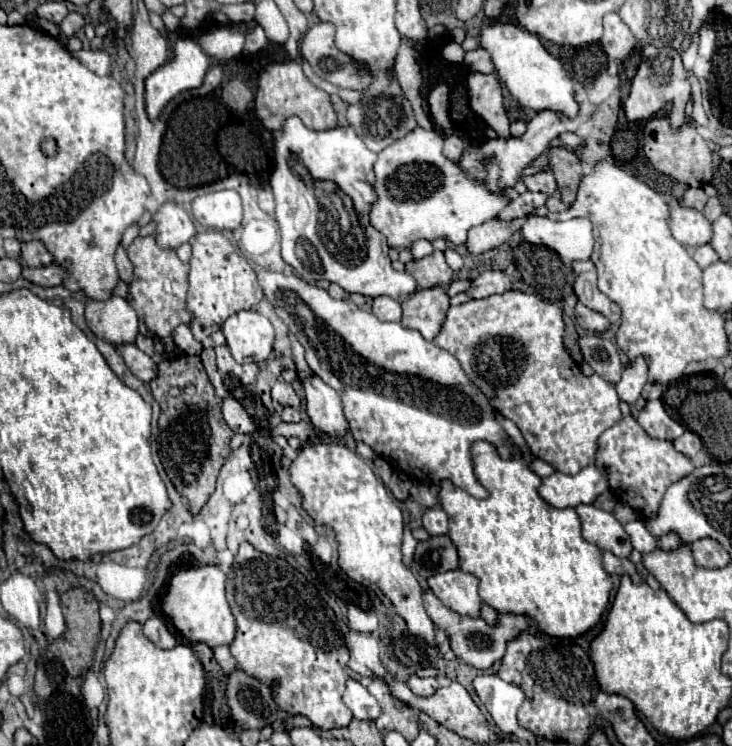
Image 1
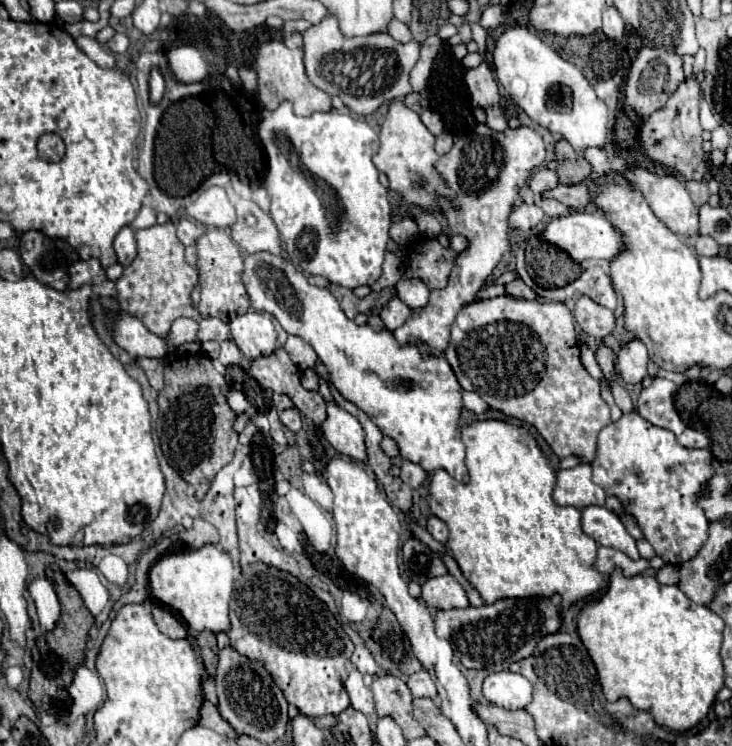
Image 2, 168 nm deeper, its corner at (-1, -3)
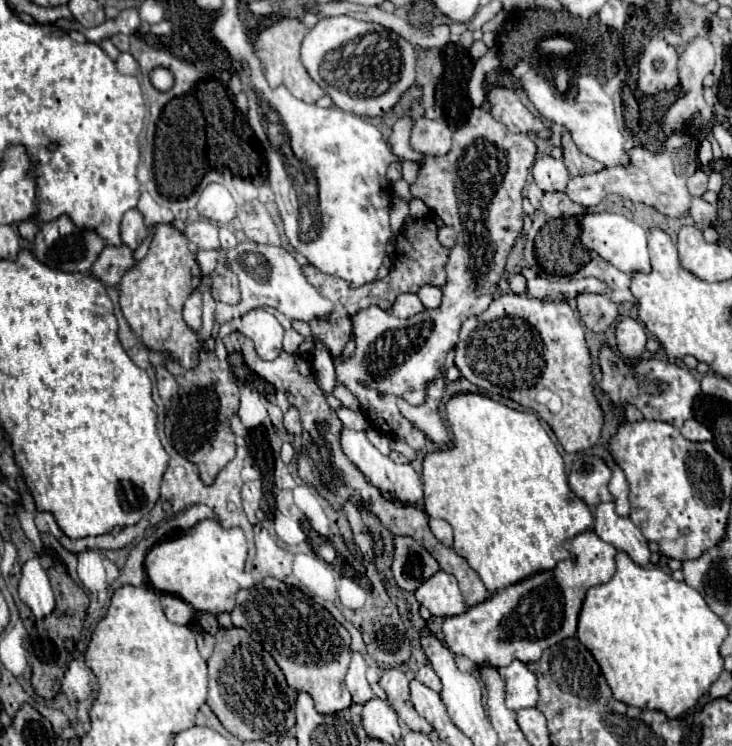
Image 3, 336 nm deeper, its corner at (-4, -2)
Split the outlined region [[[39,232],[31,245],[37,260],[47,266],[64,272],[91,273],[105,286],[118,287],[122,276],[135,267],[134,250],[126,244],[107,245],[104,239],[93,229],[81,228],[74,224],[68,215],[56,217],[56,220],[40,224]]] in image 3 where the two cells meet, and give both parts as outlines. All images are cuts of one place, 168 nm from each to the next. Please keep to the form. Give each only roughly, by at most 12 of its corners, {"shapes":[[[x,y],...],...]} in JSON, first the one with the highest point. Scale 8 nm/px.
{"shapes":[[[68,215],[40,224],[37,260],[91,273],[107,243]],[[107,245],[91,268],[105,286],[118,287],[135,267],[134,250]]]}

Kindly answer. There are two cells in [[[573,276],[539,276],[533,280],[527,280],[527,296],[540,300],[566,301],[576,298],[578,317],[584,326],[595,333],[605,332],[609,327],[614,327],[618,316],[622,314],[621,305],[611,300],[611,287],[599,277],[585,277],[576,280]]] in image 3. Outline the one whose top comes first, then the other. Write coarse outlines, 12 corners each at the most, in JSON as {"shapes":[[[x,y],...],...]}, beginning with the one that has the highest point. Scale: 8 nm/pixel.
{"shapes":[[[539,276],[527,296],[566,301],[584,293],[611,295],[599,277]],[[610,295],[577,296],[578,317],[595,333],[614,327],[621,305]]]}

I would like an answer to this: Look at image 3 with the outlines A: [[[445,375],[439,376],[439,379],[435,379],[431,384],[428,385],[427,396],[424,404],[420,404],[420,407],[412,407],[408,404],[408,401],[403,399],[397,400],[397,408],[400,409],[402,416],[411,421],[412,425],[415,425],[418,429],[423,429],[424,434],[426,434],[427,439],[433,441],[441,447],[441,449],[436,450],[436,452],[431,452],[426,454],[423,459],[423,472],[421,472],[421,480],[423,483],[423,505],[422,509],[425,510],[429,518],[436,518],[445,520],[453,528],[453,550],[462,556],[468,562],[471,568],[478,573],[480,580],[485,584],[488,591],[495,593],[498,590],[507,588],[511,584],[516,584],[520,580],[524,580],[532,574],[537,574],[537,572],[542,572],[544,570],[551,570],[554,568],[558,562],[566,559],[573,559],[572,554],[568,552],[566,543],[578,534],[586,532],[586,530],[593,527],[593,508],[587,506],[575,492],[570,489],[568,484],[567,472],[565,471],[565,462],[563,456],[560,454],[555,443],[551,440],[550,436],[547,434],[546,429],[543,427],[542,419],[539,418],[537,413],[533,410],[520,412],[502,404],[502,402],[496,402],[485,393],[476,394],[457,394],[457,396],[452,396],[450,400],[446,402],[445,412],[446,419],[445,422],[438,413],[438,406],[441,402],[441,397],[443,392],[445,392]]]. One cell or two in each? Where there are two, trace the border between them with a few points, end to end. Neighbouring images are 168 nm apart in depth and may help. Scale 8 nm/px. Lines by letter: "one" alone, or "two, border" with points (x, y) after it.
A: two, border (446, 422), (451, 442), (441, 448)

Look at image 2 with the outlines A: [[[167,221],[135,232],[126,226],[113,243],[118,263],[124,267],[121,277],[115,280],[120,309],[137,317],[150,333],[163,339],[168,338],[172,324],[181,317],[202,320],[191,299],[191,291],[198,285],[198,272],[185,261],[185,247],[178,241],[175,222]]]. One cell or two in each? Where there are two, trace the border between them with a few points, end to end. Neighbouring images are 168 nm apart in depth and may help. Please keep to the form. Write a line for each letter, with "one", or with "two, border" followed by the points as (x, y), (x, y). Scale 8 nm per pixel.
A: two, border (134, 232), (136, 255), (124, 267)

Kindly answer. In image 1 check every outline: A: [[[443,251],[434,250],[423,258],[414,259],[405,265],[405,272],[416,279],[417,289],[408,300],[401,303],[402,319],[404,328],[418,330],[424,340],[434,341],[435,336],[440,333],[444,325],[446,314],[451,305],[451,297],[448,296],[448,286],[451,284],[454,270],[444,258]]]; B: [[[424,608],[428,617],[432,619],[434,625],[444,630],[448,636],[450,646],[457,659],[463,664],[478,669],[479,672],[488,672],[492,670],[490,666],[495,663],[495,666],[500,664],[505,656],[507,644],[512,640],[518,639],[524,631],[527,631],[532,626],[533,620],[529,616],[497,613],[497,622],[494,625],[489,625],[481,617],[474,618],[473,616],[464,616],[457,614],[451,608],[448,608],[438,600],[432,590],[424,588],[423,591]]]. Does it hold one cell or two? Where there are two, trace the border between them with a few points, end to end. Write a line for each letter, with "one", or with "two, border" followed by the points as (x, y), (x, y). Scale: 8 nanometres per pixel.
A: two, border (446, 287), (444, 285), (434, 285), (432, 287), (418, 288)
B: one

